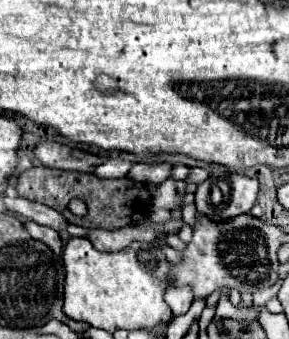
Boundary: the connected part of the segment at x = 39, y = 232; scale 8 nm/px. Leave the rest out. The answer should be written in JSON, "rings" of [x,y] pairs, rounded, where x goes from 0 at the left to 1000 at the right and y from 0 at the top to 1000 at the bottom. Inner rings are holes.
{"rings":[[[97,649],[83,667],[90,667],[90,678],[104,684],[104,696],[111,696],[118,708],[138,708],[138,714],[166,720],[201,755],[215,755],[215,732],[221,732],[221,720],[215,720],[215,708],[208,708],[208,696],[201,696],[194,678],[166,673],[166,667],[138,667],[138,661],[104,655],[104,649]]]}

